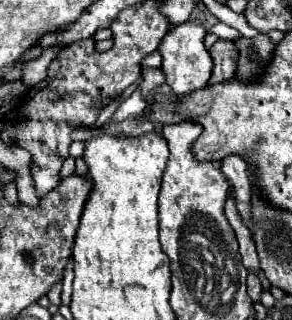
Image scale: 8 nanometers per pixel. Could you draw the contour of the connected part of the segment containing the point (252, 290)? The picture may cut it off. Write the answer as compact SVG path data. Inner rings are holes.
M248 270L248 277L247 277L247 293L251 297L253 302L261 302L260 301L260 294L263 288L260 283L258 274L256 274L252 270Z

